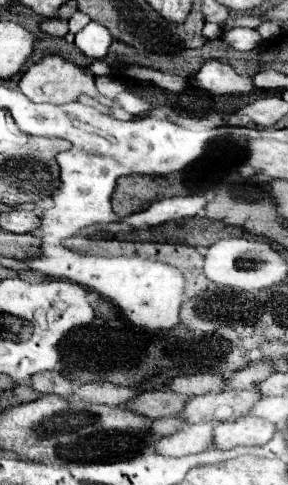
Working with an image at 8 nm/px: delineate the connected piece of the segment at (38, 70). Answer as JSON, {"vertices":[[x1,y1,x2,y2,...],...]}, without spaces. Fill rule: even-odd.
{"vertices":[[44,56,38,64,32,64,24,76,20,78,20,90,32,100,32,102,50,102,50,104,64,104,64,102,74,102,78,96,86,94,96,98,100,104,110,106,112,102,104,96,94,86,94,74,90,68,80,68,60,56]]}

